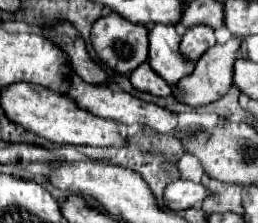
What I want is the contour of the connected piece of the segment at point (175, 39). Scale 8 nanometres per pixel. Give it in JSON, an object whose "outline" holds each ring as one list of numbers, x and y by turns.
{"outline":[[156,24,150,30,148,62,166,82,170,82,170,86,178,84,182,76,186,78,194,70,194,62,180,54,180,40,174,26]]}

